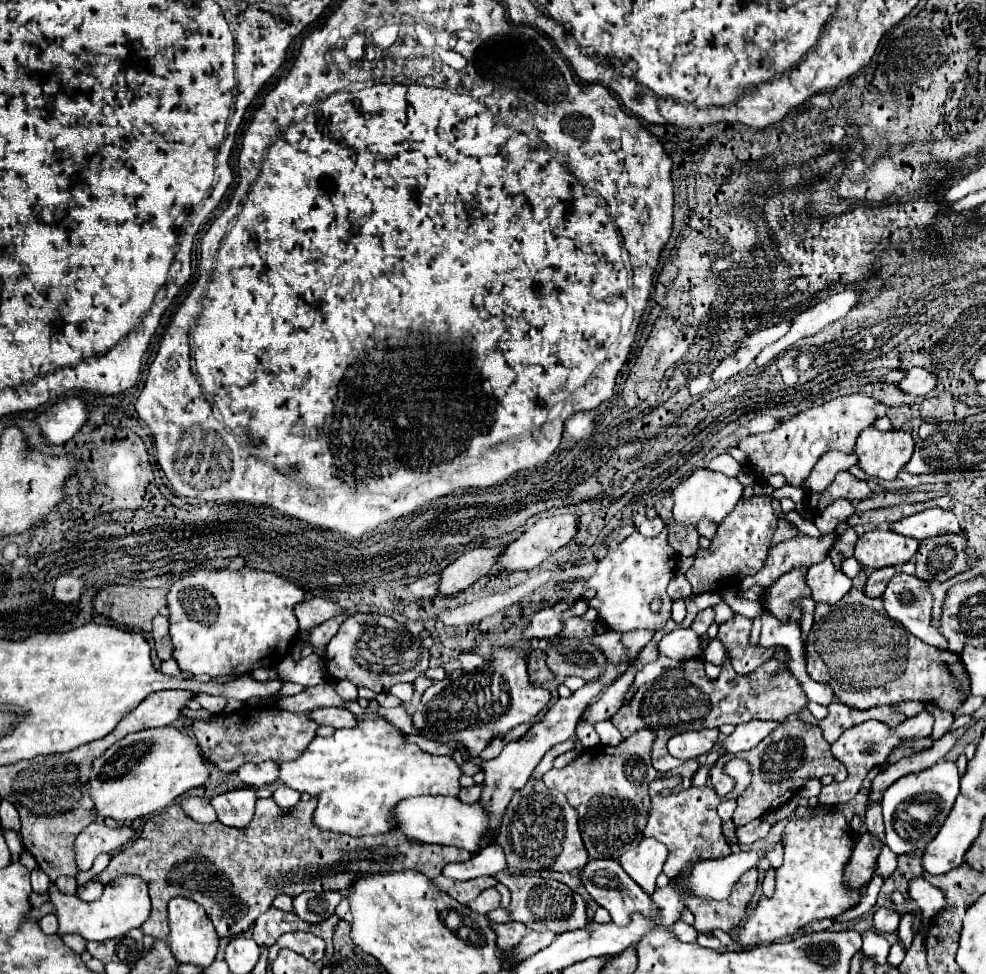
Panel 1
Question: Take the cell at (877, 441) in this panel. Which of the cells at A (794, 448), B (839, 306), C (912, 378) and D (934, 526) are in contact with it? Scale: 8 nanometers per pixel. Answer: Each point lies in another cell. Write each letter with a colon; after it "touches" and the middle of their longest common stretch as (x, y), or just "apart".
A: touches (858, 437)
B: apart
C: apart
D: apart

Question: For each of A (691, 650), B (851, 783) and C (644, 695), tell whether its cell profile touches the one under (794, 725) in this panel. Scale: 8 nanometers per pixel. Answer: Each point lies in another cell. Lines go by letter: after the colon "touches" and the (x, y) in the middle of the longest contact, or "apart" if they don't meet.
A: apart
B: touches (840, 762)
C: touches (788, 717)

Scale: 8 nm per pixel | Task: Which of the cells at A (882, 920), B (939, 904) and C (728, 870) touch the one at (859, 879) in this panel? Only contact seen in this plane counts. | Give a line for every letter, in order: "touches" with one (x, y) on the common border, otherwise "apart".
A: apart
B: apart
C: apart

